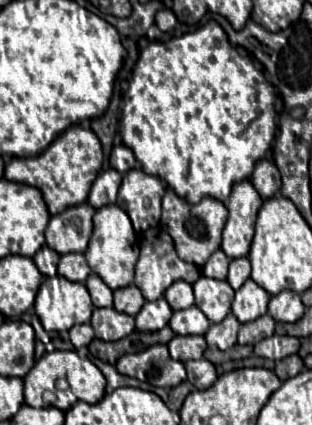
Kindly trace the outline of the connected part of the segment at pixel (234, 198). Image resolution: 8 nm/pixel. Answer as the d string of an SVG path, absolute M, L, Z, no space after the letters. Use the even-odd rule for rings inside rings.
M241 180L233 186L231 196L227 200L229 218L221 242L221 250L229 258L241 258L249 254L249 246L253 240L253 226L261 204L263 198L249 180Z

